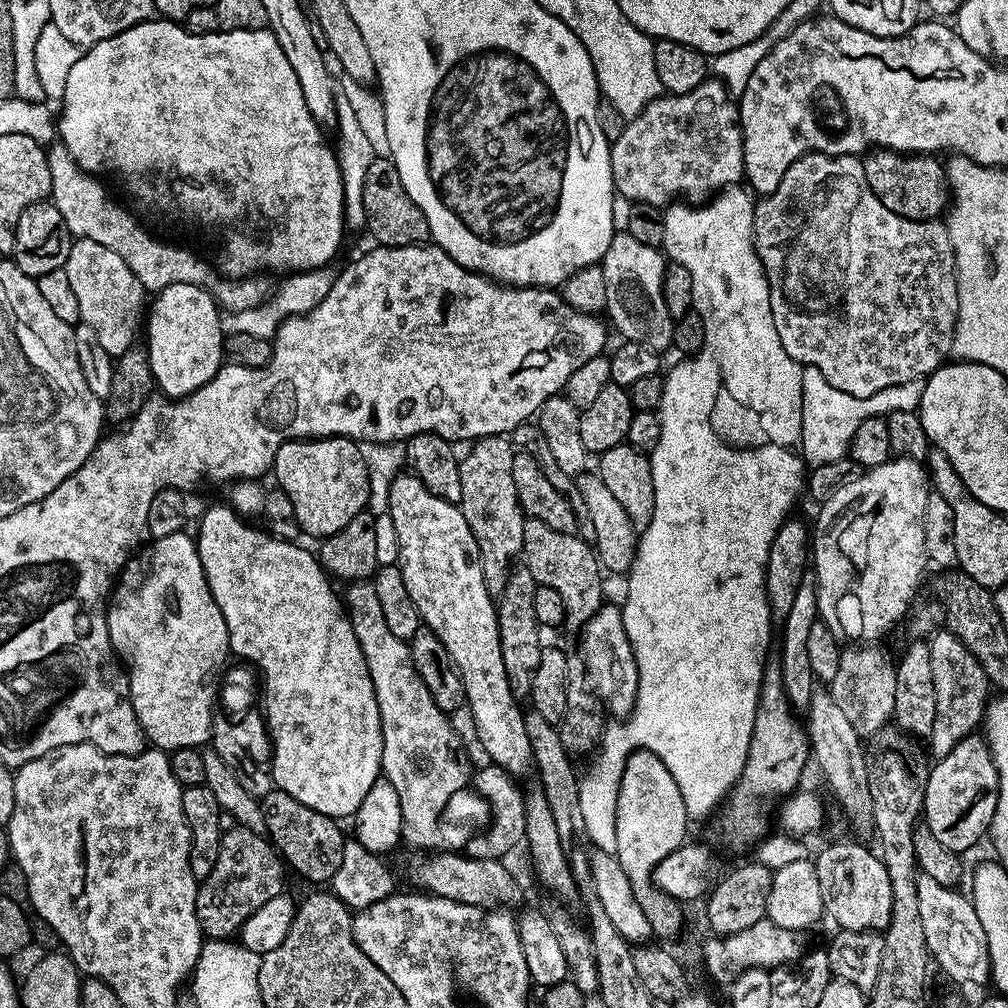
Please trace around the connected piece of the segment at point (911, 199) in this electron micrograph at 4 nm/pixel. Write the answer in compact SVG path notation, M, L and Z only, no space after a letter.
M876 148L863 157L864 173L870 190L874 190L874 198L886 206L886 210L894 210L902 218L911 220L935 220L945 215L950 204L950 189L948 174L943 163L939 164L937 157L932 154L901 154L891 152L889 148Z

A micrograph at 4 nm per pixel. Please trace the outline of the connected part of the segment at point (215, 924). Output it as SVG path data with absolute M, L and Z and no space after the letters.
M229 827L222 838L222 846L218 850L218 862L214 862L214 870L210 870L208 877L199 881L196 889L196 913L201 933L208 940L228 940L235 937L246 922L246 918L250 918L250 914L254 914L258 906L266 906L270 898L285 891L284 872L286 873L286 865L267 835L249 828Z

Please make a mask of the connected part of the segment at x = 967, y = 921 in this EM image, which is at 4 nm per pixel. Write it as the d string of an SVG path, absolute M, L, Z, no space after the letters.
M926 875L916 877L918 918L922 920L922 934L926 934L929 957L956 984L985 984L990 980L990 956L984 941L984 931L974 914L974 906L967 895L955 887L947 888Z

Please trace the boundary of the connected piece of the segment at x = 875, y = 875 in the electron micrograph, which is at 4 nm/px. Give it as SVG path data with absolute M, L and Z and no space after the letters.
M832 844L814 856L818 886L822 888L822 902L827 919L832 919L837 929L845 932L883 933L892 920L892 891L890 874L875 851L870 852L860 844Z

